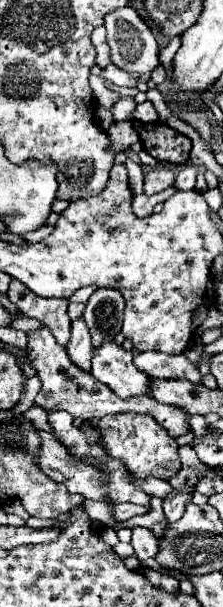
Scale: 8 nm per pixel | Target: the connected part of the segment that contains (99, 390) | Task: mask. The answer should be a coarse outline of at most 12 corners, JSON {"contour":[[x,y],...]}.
{"contour":[[46,326],[26,352],[42,382],[34,404],[72,418],[152,414],[172,438],[190,432],[182,408],[148,394],[122,400],[80,370]]}

